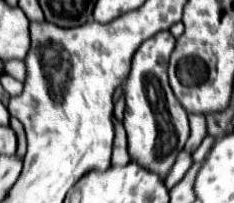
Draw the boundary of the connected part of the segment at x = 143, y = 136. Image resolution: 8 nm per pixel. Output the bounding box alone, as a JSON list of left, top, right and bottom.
[123,32,189,178]

